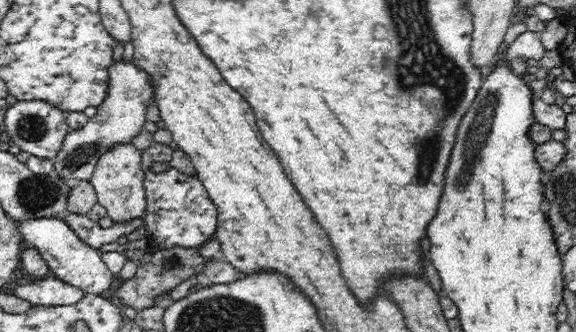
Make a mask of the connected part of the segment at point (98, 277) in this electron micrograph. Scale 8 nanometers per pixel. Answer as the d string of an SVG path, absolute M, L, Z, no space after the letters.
M62 216L40 218L16 223L22 236L24 247L34 248L48 264L51 274L59 280L95 295L108 293L112 289L113 274L102 260L98 249L91 248L82 242L76 232L70 230Z

